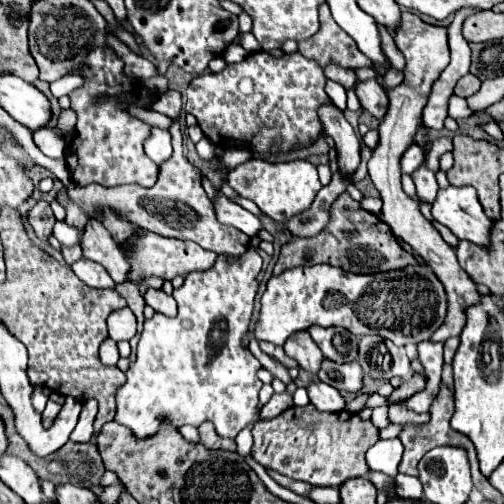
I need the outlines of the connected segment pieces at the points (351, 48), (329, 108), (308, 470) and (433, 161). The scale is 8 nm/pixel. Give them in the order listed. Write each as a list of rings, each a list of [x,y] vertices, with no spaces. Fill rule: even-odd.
[[[328,4],[320,6],[320,30],[308,40],[298,42],[298,52],[316,60],[322,68],[330,62],[350,70],[372,66],[372,62],[358,50],[354,40],[346,36],[346,32],[342,32],[342,28],[332,20]]]
[[[322,104],[322,108],[318,110],[318,118],[322,120],[324,134],[332,136],[336,142],[338,168],[344,174],[352,176],[360,164],[360,140],[354,128],[348,124],[344,114],[332,104]]]
[[[312,404],[302,406],[302,408],[288,408],[280,416],[272,420],[260,420],[254,430],[254,446],[252,446],[252,456],[254,460],[268,466],[292,480],[308,482],[310,486],[342,486],[342,482],[358,476],[368,476],[368,466],[364,460],[366,450],[378,440],[378,430],[370,420],[360,420],[358,414],[352,412],[336,412],[336,414],[326,414],[318,412]]]
[[[439,138],[431,142],[426,166],[430,166],[436,172],[438,170],[438,160],[444,152],[452,152],[452,138]]]

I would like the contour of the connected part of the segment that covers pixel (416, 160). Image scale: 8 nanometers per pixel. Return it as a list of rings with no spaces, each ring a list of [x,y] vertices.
[[[412,144],[412,146],[404,152],[404,156],[402,156],[402,160],[400,160],[402,174],[412,174],[422,162],[424,162],[424,152],[422,152],[422,148],[418,148],[416,144]]]

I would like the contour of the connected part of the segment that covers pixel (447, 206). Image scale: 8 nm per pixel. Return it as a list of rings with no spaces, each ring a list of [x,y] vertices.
[[[448,186],[440,190],[432,204],[432,216],[458,240],[468,240],[482,248],[490,246],[492,220],[484,216],[474,188]]]

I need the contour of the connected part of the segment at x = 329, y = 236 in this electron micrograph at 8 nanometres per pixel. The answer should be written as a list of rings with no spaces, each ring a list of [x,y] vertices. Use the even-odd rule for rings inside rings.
[[[346,192],[340,194],[330,206],[330,220],[322,232],[310,238],[290,238],[280,252],[280,258],[274,266],[274,274],[278,276],[282,270],[296,266],[314,266],[314,264],[330,264],[354,274],[374,274],[396,268],[406,268],[416,264],[416,258],[410,256],[392,236],[390,228],[382,224],[380,218],[360,208],[356,200],[352,200]]]

